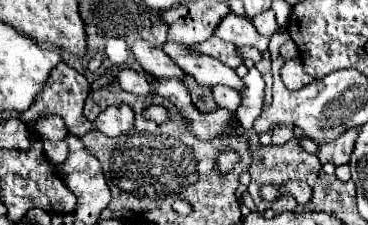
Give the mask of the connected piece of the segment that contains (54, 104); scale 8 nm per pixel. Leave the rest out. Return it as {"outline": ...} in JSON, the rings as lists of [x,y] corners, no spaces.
{"outline":[[[60,62],[60,64],[50,72],[50,76],[48,76],[48,80],[46,80],[42,92],[38,94],[38,100],[34,100],[34,104],[32,104],[26,112],[22,112],[20,118],[22,118],[24,122],[30,122],[30,120],[36,120],[36,118],[40,118],[40,116],[44,116],[44,114],[58,114],[58,116],[64,120],[66,128],[70,128],[70,132],[74,132],[74,134],[86,134],[86,132],[92,130],[92,126],[94,126],[94,124],[92,124],[90,120],[86,120],[84,114],[82,114],[84,100],[86,100],[86,96],[88,96],[88,84],[90,84],[90,82],[88,82],[82,74],[78,74],[78,72],[76,72],[74,68],[70,68],[68,64]]]}

